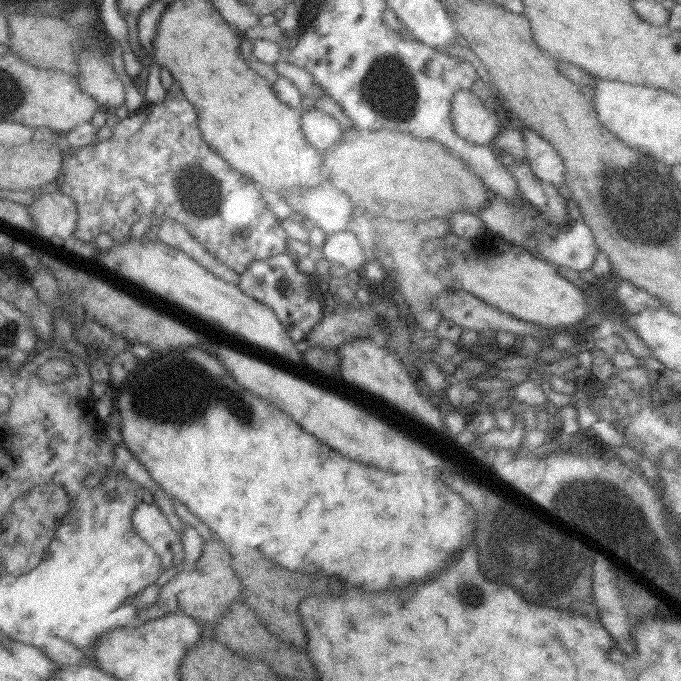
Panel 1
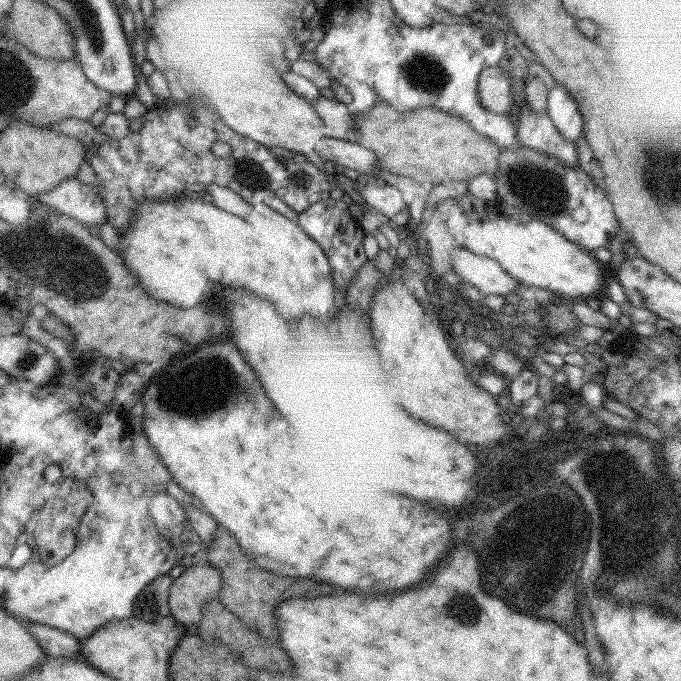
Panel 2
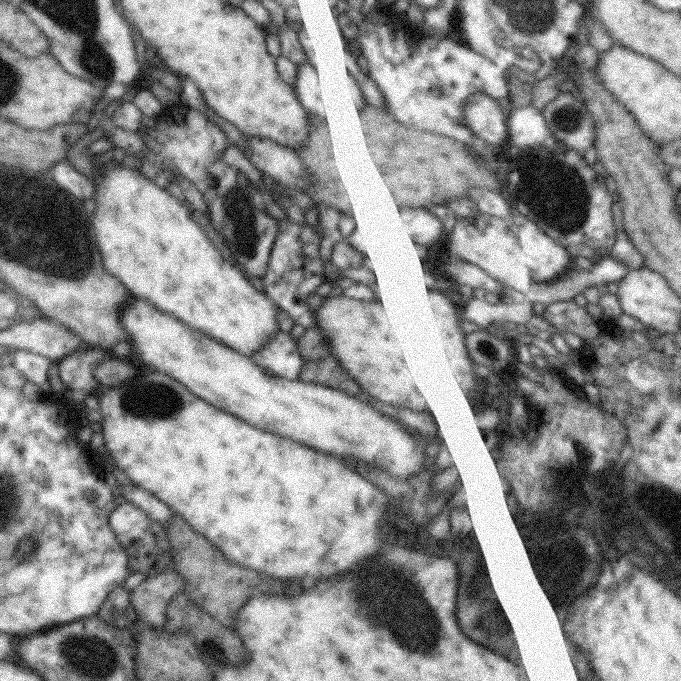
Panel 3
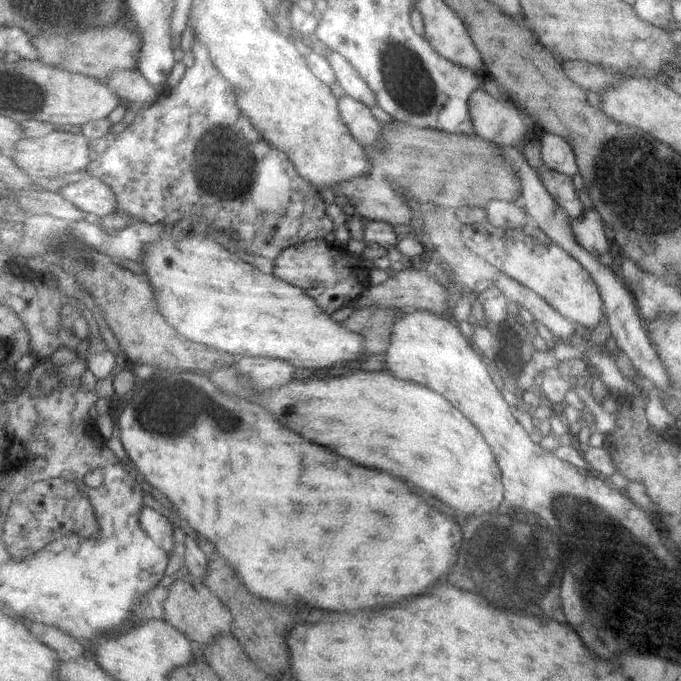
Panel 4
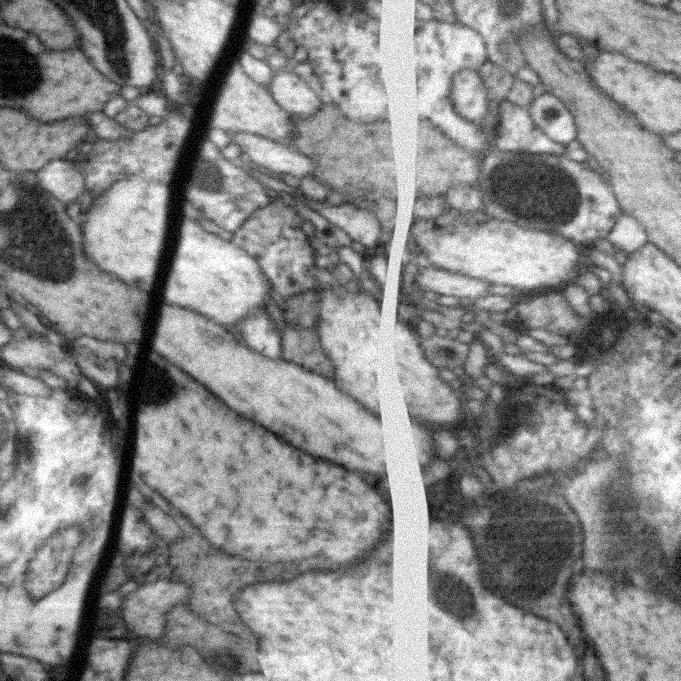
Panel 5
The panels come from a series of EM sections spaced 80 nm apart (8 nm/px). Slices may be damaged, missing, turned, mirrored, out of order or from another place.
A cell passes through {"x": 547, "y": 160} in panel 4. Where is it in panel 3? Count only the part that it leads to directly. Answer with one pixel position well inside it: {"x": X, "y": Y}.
{"x": 571, "y": 121}

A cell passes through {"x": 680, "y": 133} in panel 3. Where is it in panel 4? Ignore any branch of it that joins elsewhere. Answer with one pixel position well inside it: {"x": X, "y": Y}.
{"x": 649, "y": 104}

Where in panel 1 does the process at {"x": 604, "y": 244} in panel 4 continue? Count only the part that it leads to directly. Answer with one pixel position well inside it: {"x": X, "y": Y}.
{"x": 573, "y": 247}

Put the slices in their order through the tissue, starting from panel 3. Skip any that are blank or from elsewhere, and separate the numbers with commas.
3, 5, 2, 1, 4

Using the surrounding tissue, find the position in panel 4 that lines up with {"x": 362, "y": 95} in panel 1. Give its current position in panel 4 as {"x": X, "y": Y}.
{"x": 386, "y": 87}

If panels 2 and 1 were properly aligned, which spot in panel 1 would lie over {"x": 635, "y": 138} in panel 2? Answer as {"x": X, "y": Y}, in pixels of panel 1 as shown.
{"x": 611, "y": 176}

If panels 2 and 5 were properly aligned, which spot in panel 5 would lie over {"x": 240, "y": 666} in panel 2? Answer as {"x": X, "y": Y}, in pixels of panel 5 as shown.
{"x": 226, "y": 680}

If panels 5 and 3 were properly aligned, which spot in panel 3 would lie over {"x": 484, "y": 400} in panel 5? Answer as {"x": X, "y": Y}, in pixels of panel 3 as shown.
{"x": 517, "y": 404}

